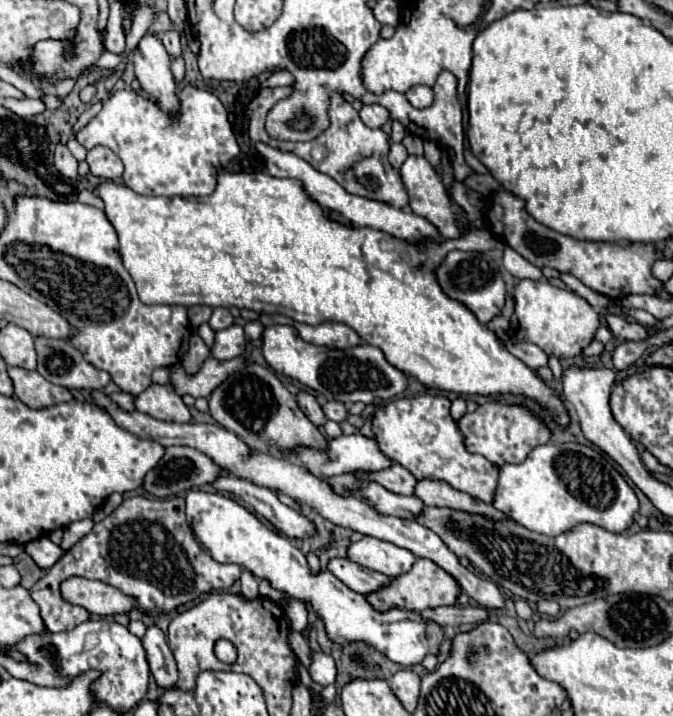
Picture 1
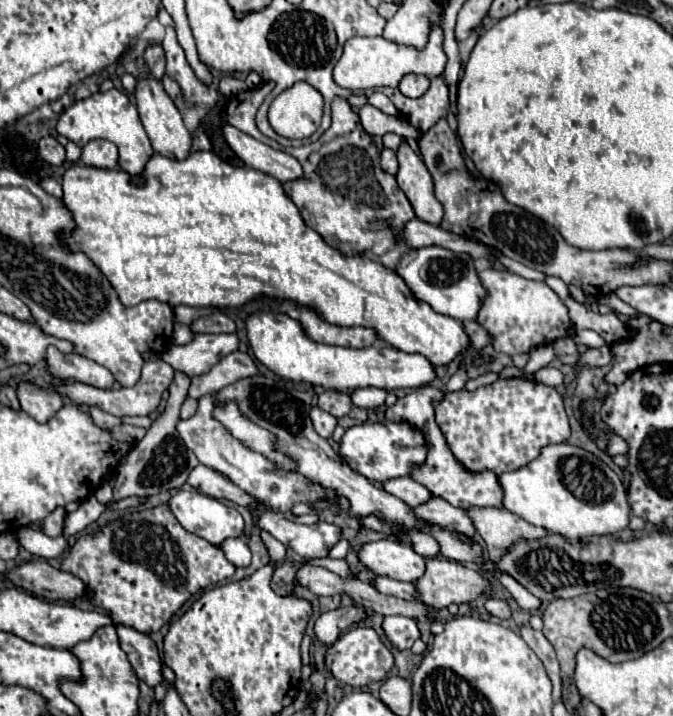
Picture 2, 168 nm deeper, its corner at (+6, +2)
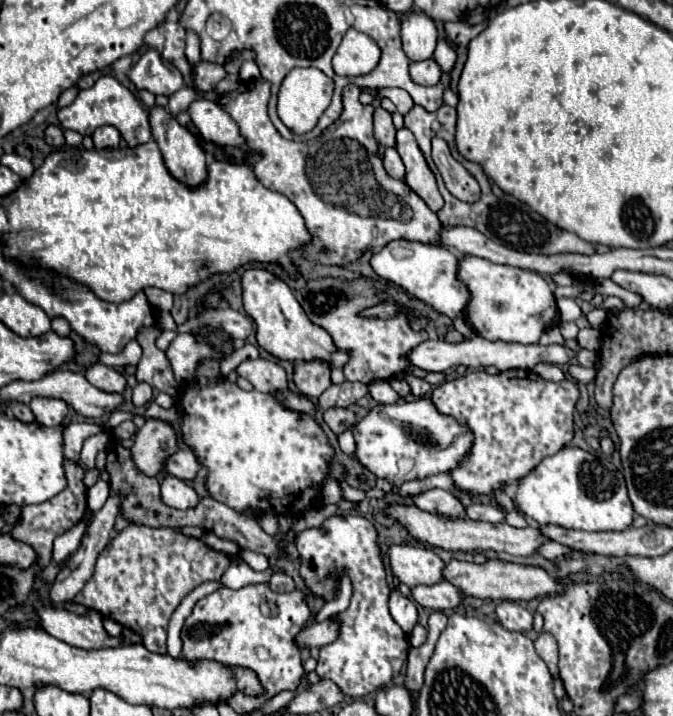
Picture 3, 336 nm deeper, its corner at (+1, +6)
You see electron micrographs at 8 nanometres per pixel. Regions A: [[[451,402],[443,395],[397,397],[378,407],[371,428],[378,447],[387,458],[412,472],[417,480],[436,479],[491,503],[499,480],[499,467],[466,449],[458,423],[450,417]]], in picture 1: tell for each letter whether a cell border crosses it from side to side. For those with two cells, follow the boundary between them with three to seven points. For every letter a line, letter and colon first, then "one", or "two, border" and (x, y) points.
A: one

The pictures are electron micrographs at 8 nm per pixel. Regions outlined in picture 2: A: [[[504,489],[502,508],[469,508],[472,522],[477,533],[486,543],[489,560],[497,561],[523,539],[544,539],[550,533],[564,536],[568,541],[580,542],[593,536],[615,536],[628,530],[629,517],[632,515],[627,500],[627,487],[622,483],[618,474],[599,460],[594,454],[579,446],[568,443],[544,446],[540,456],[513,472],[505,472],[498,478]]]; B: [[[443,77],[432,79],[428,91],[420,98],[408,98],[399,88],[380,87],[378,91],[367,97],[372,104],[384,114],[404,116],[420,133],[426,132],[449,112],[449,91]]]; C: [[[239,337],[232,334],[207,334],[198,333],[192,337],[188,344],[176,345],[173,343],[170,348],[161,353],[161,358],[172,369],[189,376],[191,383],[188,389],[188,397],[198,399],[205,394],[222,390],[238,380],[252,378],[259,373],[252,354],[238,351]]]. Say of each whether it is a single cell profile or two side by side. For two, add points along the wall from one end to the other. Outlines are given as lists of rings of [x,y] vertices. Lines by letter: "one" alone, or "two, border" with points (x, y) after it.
A: two, border (502, 507), (516, 513), (529, 523), (545, 527), (550, 532)
B: two, border (378, 90), (393, 103), (399, 114)
C: two, border (237, 351), (232, 351), (225, 355), (207, 372), (190, 378)

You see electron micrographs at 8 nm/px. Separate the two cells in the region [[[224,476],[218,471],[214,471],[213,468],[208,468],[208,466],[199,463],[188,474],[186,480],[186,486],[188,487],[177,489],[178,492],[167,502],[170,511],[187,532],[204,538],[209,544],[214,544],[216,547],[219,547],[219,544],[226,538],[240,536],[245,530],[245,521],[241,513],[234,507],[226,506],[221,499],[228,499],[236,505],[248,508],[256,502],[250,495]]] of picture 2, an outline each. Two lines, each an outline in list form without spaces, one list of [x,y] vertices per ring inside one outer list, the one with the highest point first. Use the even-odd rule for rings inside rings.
[[[199,463],[189,472],[186,486],[217,500],[228,499],[232,503],[243,507],[249,508],[256,502],[250,495],[224,476],[218,471],[214,471],[213,468],[208,468],[208,466]]]
[[[188,487],[177,489],[177,491],[168,500],[167,505],[187,532],[204,538],[209,544],[214,544],[216,547],[219,547],[219,544],[226,538],[235,538],[243,534],[245,521],[236,508],[226,506],[221,500],[204,495],[200,491],[191,490]]]

